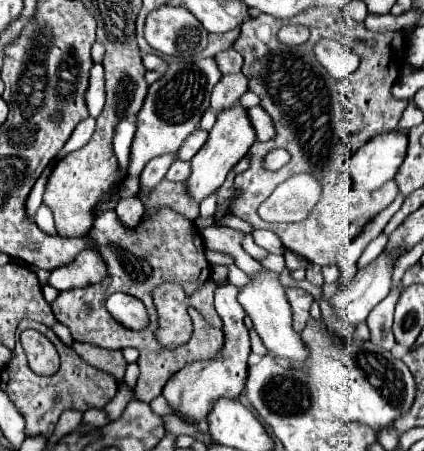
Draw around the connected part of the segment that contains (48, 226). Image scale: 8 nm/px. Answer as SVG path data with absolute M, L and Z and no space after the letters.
M40 207L36 213L36 225L46 233L46 235L58 235L56 227L54 227L54 219L52 213L48 211L48 207Z

